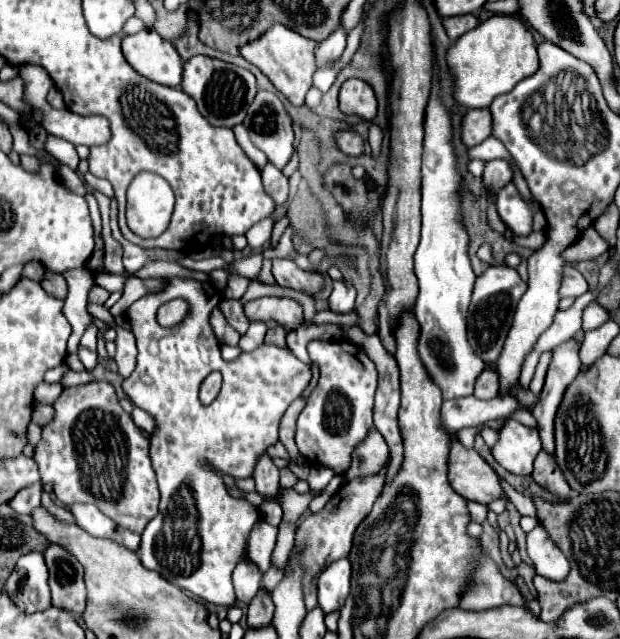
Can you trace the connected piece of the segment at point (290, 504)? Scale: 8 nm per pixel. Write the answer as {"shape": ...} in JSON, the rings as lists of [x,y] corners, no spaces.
{"shape":[[[281,488],[281,496],[277,498],[281,508],[283,508],[283,522],[297,522],[299,516],[307,510],[309,502],[313,500],[313,496],[317,496],[319,492],[309,492],[309,494],[297,494],[293,488]]]}

